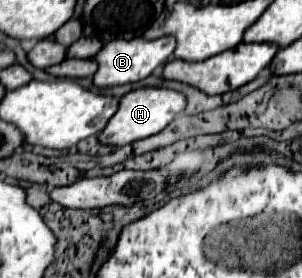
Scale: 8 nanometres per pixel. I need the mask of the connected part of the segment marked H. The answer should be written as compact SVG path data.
M164 87L134 89L122 97L120 109L112 117L112 121L108 121L104 133L100 133L98 139L100 139L100 143L122 147L122 145L134 143L138 139L152 137L152 135L160 133L164 127L168 127L180 113L184 113L186 105L188 105L186 95L180 91L174 91L174 89L164 89Z

